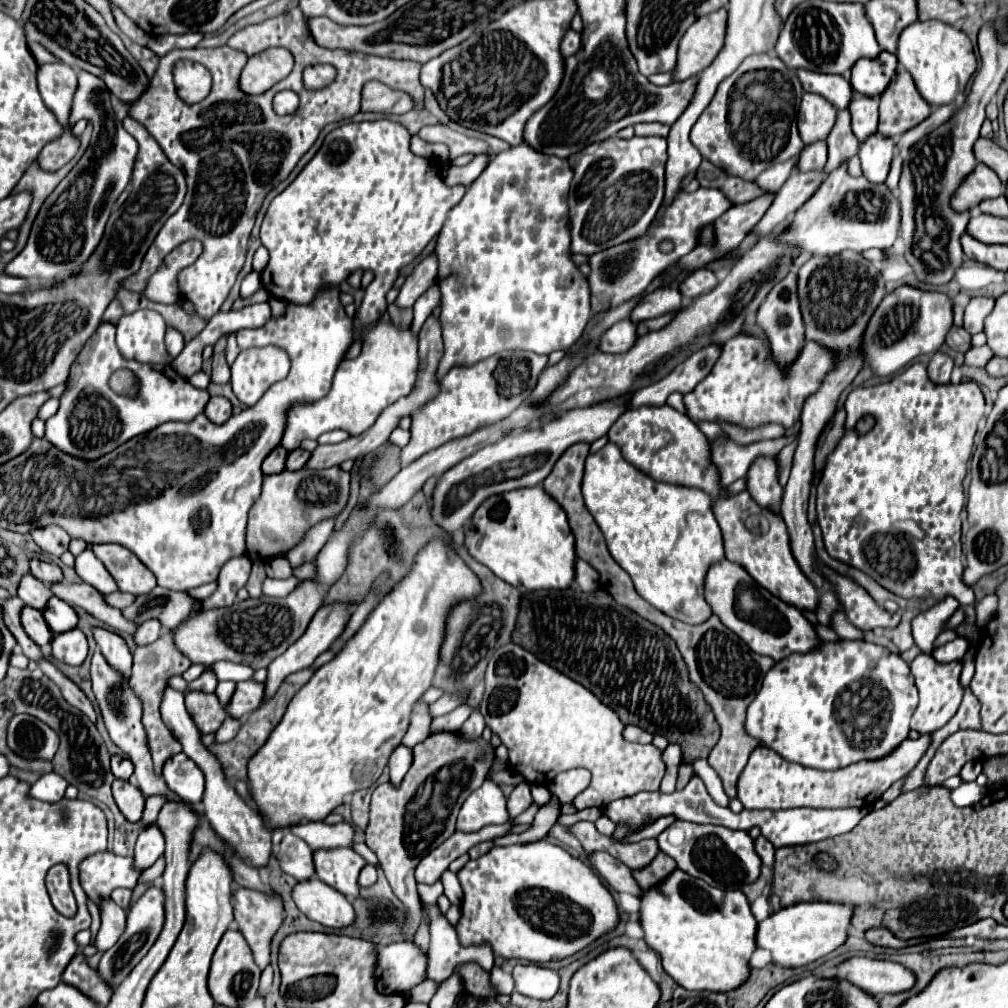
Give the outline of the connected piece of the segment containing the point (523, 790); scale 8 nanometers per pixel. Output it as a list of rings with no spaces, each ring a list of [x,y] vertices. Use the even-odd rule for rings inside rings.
[[[522,782],[518,784],[510,798],[508,798],[508,814],[510,814],[510,820],[518,818],[528,806],[532,804],[532,796],[530,796],[530,784],[528,782]]]

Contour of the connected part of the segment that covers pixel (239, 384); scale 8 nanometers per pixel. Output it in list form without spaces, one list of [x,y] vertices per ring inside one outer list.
[[[278,346],[242,350],[232,364],[232,388],[240,402],[252,406],[290,370],[288,354]]]

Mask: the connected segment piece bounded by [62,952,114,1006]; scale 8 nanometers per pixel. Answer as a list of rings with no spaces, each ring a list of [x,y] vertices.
[[[78,952],[70,964],[64,968],[62,972],[62,982],[76,986],[78,990],[82,990],[86,996],[90,996],[92,1000],[96,1000],[100,1006],[108,1006],[114,990],[112,986],[108,986],[102,976],[98,974],[98,970],[90,968],[86,962],[86,956],[82,952]]]

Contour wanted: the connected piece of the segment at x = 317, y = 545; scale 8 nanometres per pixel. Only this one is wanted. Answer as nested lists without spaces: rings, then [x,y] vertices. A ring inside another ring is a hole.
[[[324,520],[320,524],[316,524],[316,528],[312,528],[312,532],[308,532],[308,536],[288,552],[288,562],[292,568],[298,568],[306,562],[312,562],[316,558],[316,554],[320,552],[320,548],[324,546],[324,540],[328,540],[330,532],[334,528],[334,520]]]

